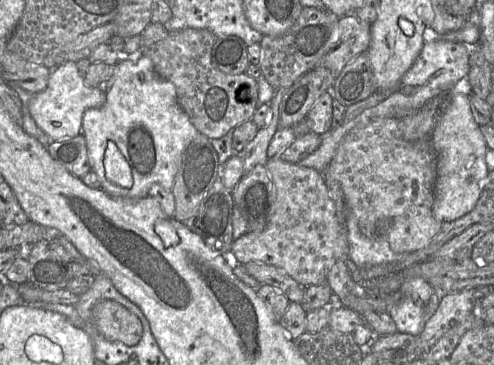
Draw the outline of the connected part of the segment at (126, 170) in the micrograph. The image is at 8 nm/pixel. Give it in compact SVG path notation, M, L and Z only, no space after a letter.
M140 53L138 59L122 56L116 64L112 86L106 92L106 101L99 108L87 109L82 118L91 170L101 182L101 188L116 197L142 198L148 195L153 183L172 191L182 154L199 133L180 107L174 85L157 75L151 59Z

